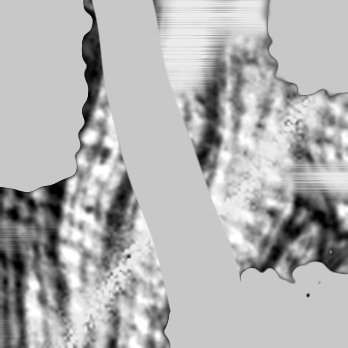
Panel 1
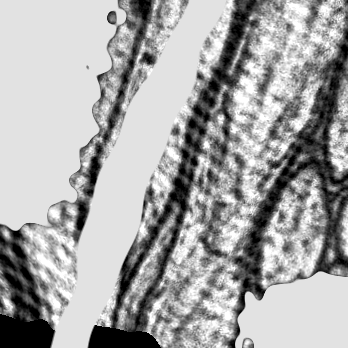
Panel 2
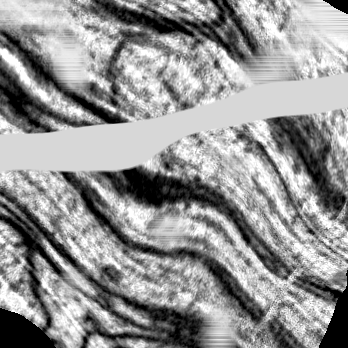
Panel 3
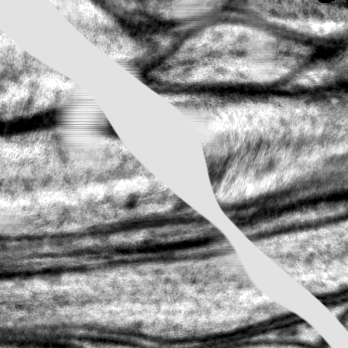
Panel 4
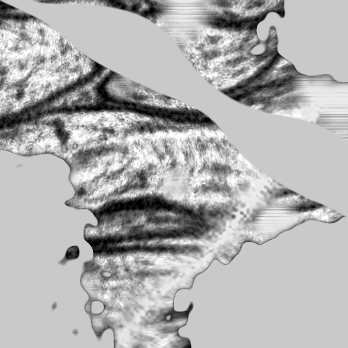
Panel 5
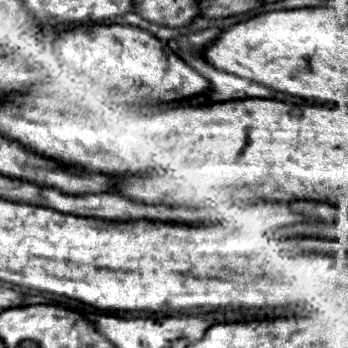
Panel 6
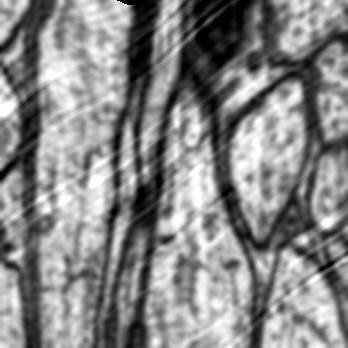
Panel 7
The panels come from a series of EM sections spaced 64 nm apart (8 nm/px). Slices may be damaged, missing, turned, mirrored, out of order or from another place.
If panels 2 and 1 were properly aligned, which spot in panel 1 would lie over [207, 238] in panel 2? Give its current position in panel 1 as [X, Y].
[147, 296]

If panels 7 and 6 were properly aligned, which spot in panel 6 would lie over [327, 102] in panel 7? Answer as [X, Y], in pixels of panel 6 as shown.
[101, 8]

